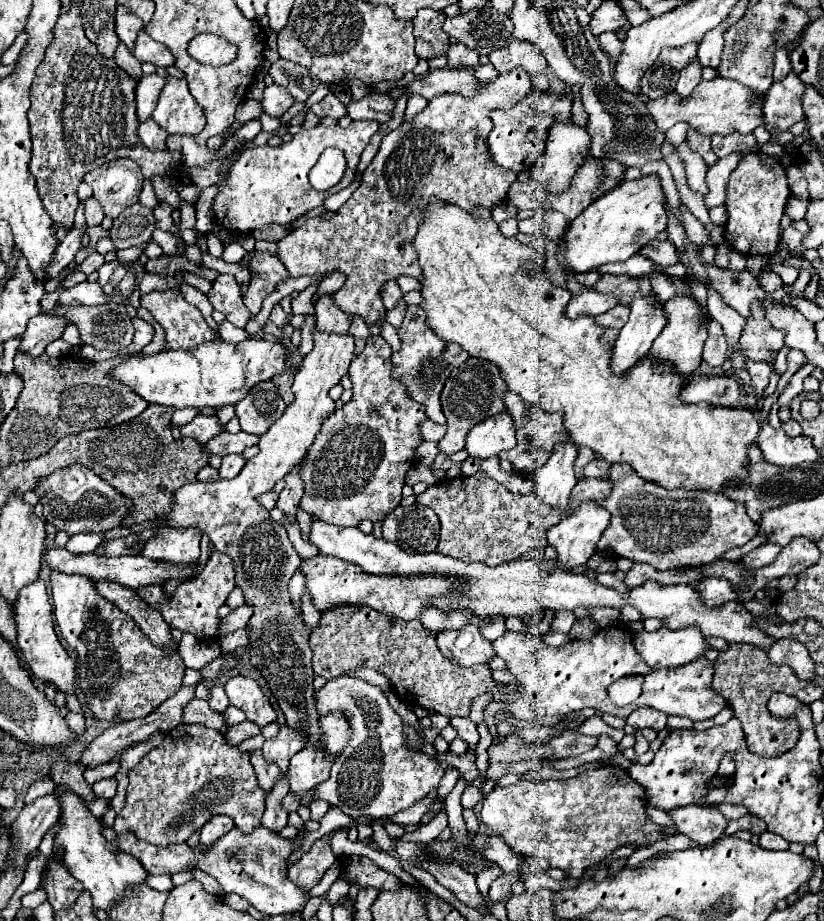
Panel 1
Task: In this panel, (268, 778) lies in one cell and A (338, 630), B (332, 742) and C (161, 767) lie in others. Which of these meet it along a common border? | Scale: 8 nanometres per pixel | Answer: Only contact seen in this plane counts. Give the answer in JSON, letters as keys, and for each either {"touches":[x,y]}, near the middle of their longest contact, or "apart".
{"A":"apart","B":"apart","C":{"touches":[255,774]}}

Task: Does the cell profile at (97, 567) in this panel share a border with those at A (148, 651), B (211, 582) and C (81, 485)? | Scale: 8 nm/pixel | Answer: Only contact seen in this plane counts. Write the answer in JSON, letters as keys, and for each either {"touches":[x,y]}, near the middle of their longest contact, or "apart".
{"A":{"touches":[73,574]},"B":{"touches":[148,585]},"C":{"touches":[53,525]}}

